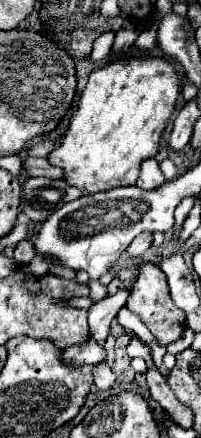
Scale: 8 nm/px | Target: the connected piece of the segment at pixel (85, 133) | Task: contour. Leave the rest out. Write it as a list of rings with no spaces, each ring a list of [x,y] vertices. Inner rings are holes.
[[[124,57],[100,64],[88,77],[88,85],[80,97],[78,111],[70,121],[62,147],[50,153],[48,161],[64,169],[66,183],[80,187],[84,193],[108,191],[120,185],[136,185],[140,163],[154,157],[160,147],[160,137],[176,111],[180,93],[180,75],[164,57]]]

